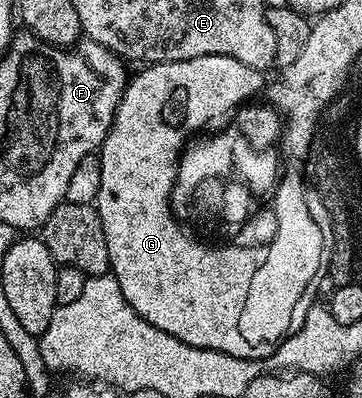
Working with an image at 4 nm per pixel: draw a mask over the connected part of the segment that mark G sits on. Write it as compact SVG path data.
M199 56L189 60L175 60L169 64L150 64L141 67L141 69L137 76L133 75L125 84L124 96L121 98L116 116L112 120L112 129L108 131L107 138L98 149L100 165L102 166L102 186L96 195L94 207L97 214L102 218L102 230L106 234L111 275L116 277L118 286L122 290L128 305L158 330L162 330L195 348L209 348L215 352L221 352L223 348L236 348L236 344L232 344L232 340L236 340L236 308L224 308L224 304L220 304L220 292L216 292L216 288L220 288L220 280L228 280L228 288L224 288L224 300L232 300L232 292L236 292L236 288L240 288L240 284L244 284L244 272L248 272L248 262L250 262L248 254L224 252L224 260L220 260L220 252L214 251L211 243L199 244L198 241L191 240L183 232L185 229L182 227L181 221L177 220L175 214L172 213L170 206L171 190L178 180L177 168L180 165L182 149L196 136L194 135L195 132L199 128L206 127L211 120L226 115L227 112L235 113L241 105L253 99L251 96L260 87L260 91L265 87L266 80L260 77L263 76L261 69L246 66L246 62L238 62L238 58L230 58L229 56Z

